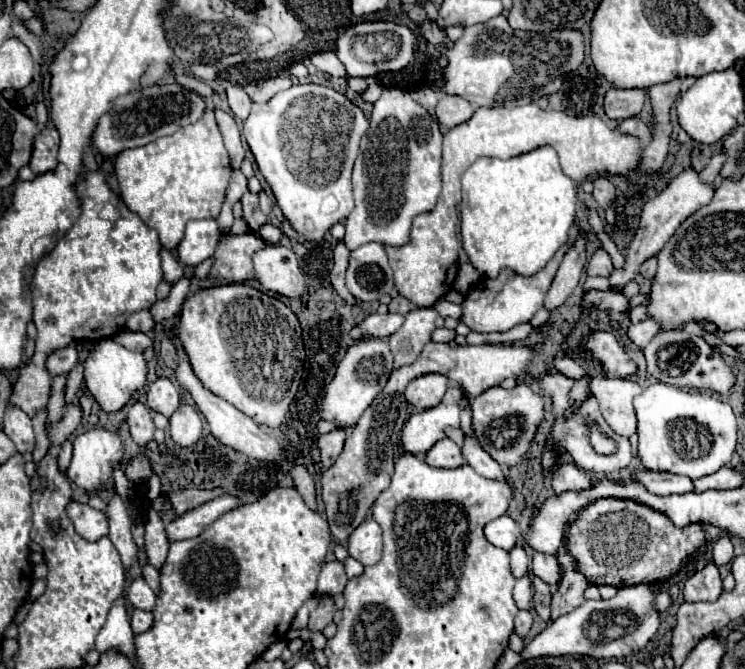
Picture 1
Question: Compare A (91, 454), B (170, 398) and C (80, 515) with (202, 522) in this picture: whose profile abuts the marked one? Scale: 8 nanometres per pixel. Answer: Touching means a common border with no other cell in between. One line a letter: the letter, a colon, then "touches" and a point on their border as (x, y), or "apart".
A: apart
B: apart
C: apart

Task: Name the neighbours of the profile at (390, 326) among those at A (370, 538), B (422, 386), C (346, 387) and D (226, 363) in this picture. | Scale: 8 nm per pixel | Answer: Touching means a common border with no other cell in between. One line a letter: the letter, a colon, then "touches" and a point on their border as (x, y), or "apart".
A: apart
B: apart
C: touches (371, 337)
D: apart

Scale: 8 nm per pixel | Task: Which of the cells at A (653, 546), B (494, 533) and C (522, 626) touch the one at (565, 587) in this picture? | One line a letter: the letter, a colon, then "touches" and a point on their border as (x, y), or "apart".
A: touches (575, 557)
B: apart
C: apart

